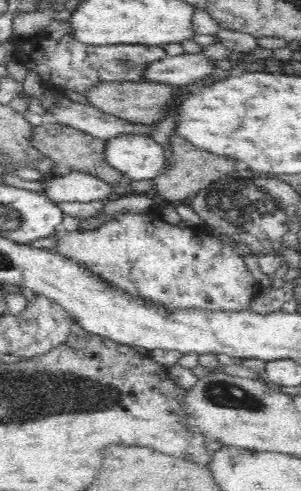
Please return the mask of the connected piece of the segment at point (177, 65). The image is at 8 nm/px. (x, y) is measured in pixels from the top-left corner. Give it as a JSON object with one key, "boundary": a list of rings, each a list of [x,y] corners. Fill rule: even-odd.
{"boundary":[[[185,52],[181,55],[170,56],[151,64],[145,72],[147,80],[163,81],[173,85],[191,85],[215,73],[215,60],[207,55]]]}

